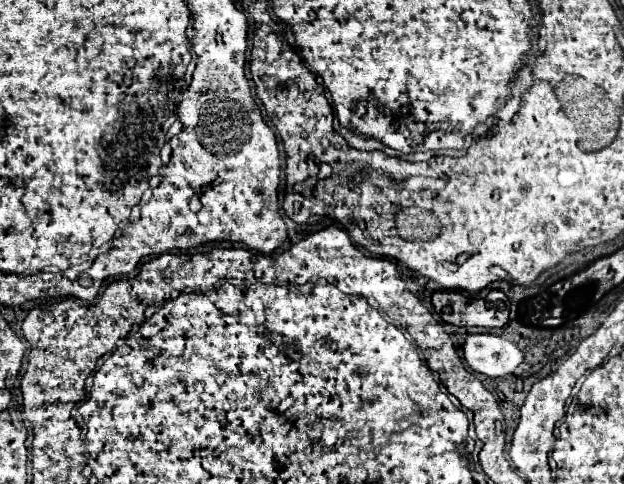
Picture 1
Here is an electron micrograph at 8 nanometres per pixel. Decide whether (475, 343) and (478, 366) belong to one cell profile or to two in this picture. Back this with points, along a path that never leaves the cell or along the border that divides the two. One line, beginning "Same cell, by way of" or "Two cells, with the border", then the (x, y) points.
Same cell, by way of (472, 354)

